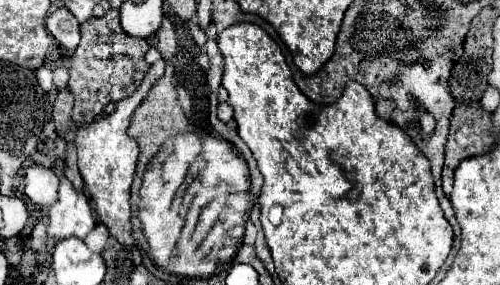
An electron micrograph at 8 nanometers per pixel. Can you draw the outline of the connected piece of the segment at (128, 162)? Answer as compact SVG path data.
M159 59L157 63L151 65L151 69L143 77L139 89L131 97L119 101L111 115L103 115L101 119L97 119L85 127L79 127L77 135L75 135L79 171L85 181L87 191L93 199L95 213L121 245L133 245L131 221L129 221L131 219L129 199L131 199L131 183L135 177L135 165L137 165L137 155L139 155L137 143L127 137L127 127L129 127L129 119L131 119L133 111L145 99L145 95L153 87L153 83L163 75L163 71L165 71L165 61Z

